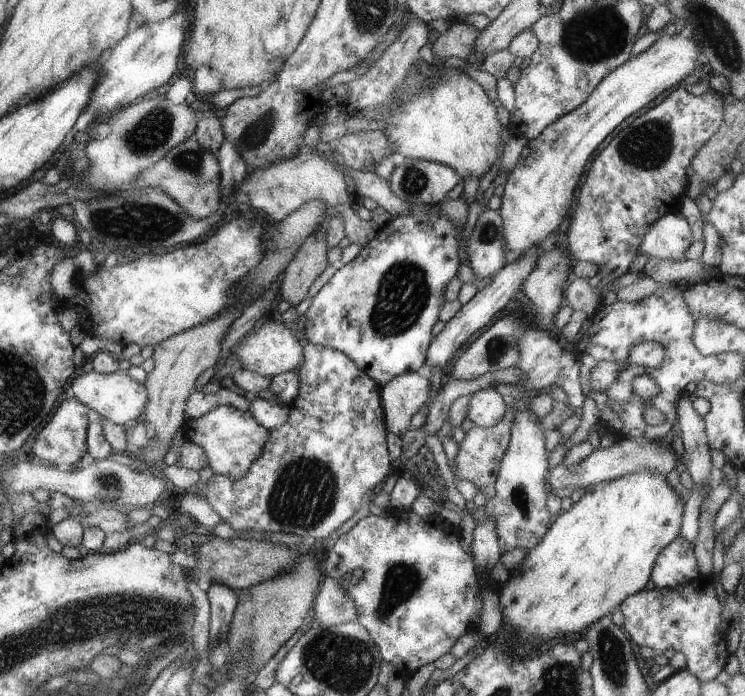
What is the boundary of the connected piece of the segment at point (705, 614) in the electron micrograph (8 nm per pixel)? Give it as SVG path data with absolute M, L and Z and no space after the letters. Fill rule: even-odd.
M700 576L676 588L651 587L631 595L618 609L624 616L621 628L639 647L650 647L656 654L674 649L686 656L686 669L699 680L715 680L725 670L729 656L726 636L720 628L722 604L712 583L712 577Z

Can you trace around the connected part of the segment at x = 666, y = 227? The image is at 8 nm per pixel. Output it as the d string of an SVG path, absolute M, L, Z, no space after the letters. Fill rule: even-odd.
M681 212L666 214L644 234L638 254L647 255L648 260L680 262L693 242L691 228Z

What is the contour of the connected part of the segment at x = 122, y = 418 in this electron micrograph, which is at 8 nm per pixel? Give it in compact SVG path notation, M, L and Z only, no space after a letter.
M91 371L87 374L82 372L70 386L76 400L86 405L88 409L98 412L101 418L106 418L120 426L127 426L139 419L151 399L146 384L140 384L122 371L114 373Z

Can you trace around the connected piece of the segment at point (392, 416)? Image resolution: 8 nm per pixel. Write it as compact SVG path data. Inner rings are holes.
M404 372L390 380L380 392L386 428L402 437L411 429L409 421L426 405L431 382L427 372Z

